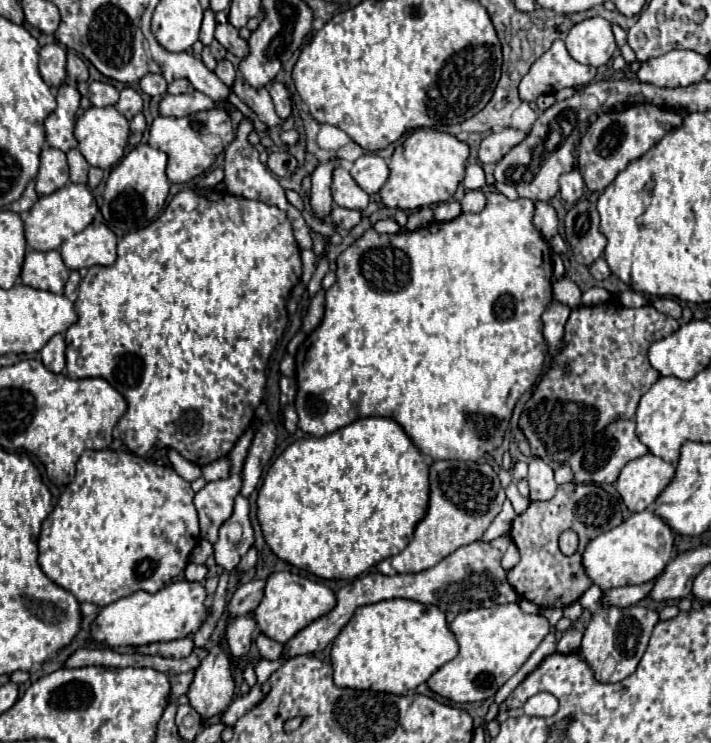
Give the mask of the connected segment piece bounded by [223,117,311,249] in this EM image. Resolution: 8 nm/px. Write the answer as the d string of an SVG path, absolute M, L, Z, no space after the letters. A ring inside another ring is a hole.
M243 117L243 121L239 123L237 127L237 135L233 139L233 143L225 149L225 185L227 185L227 191L231 195L243 195L243 199L259 199L263 203L271 203L275 207L279 207L281 211L287 211L287 217L291 219L293 223L293 235L299 243L301 249L311 249L311 235L309 235L309 227L305 223L305 219L301 217L301 213L285 199L285 189L277 183L277 179L273 177L273 173L261 165L259 161L259 153L257 149L249 143L249 133L253 131L253 119L251 117Z

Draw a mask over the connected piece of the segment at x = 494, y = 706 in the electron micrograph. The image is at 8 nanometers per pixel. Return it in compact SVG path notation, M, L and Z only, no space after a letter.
M551 631L551 633L543 639L543 643L533 651L533 655L527 659L527 663L523 663L523 667L521 667L521 669L519 669L519 671L517 671L517 673L515 673L515 675L497 691L497 693L495 693L494 701L489 706L485 716L485 724L496 717L499 711L499 705L507 699L507 695L509 695L509 693L511 693L511 691L513 691L513 689L531 673L531 671L535 671L535 667L537 667L547 655L551 655L551 653L555 651L555 641L557 641L557 639L555 639L555 633Z

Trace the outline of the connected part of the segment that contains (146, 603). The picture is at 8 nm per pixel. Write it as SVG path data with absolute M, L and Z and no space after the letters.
M189 581L169 583L155 595L147 591L137 591L129 597L123 597L103 607L97 613L95 621L91 623L89 639L95 645L107 645L107 647L129 647L129 645L141 647L149 643L175 641L193 635L207 617L207 609L203 605L205 597L207 597L205 587L201 583L189 583Z

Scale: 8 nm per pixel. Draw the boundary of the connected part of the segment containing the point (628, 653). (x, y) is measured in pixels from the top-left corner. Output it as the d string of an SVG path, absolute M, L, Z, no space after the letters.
M591 585L581 597L579 597L579 603L591 611L593 619L591 623L587 625L585 633L583 633L583 641L581 641L581 649L579 649L579 655L585 659L585 663L593 669L595 677L599 679L601 675L601 669L605 665L605 661L611 657L615 659L615 671L611 673L609 677L609 683L619 683L623 681L627 675L631 675L645 649L647 649L647 643L649 643L649 637L651 637L651 631L655 627L655 623L659 621L659 615L657 611L651 611L647 607L641 607L641 605L633 605L633 607L603 607L601 605L601 597L603 597L603 591L597 587L597 585Z

